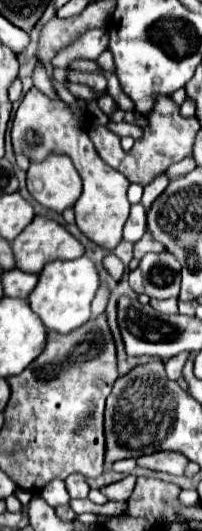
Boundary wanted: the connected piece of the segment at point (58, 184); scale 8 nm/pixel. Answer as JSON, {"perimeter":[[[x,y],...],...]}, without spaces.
{"perimeter":[[[53,152],[43,162],[31,162],[27,190],[45,208],[63,212],[81,196],[81,178],[69,156]]]}

